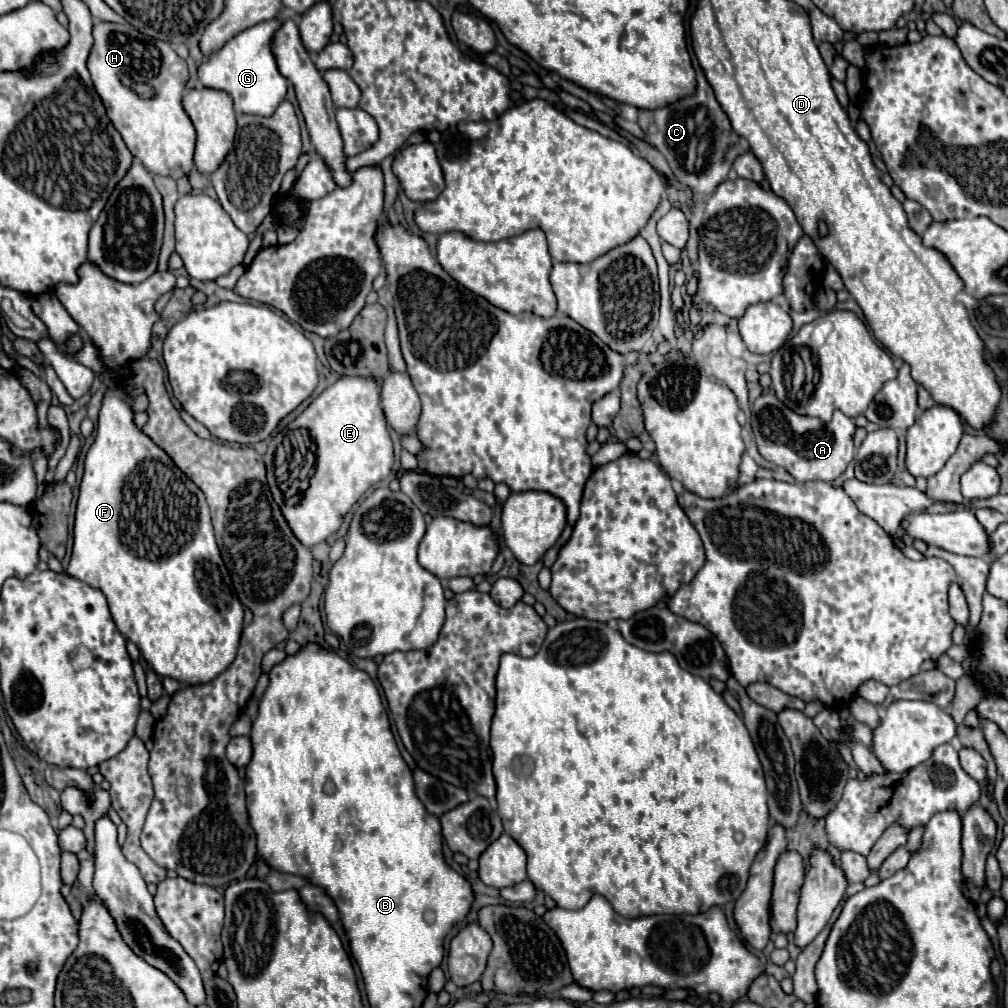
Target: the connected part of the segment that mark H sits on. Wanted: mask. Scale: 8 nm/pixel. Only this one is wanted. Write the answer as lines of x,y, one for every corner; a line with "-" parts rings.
99,22
93,28
95,44
89,54
87,68
93,86
107,108
107,116
123,136
131,154
157,176
179,180
195,168
195,128
181,104
185,84
189,80
187,62
163,40
141,34
123,24

